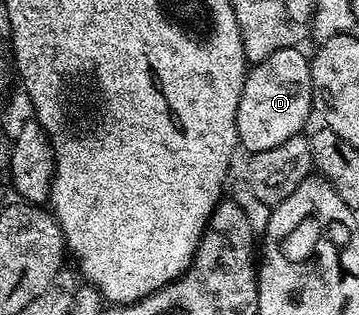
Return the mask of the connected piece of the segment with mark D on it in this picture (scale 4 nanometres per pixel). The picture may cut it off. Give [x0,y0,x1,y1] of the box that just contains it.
[237,47,313,153]

